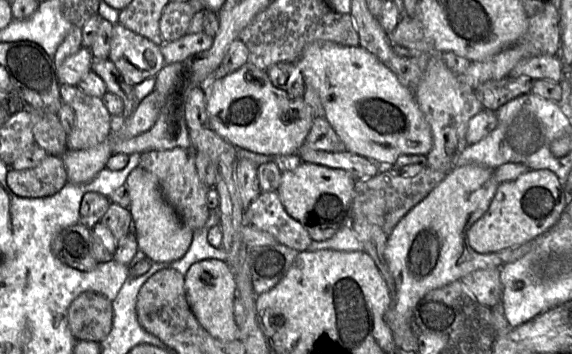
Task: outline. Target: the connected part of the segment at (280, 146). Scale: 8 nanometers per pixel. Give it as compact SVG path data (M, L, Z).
M247 63L228 76L214 81L211 85L201 84L205 93L209 129L236 148L275 157L297 154L308 136L314 116L303 98L294 98L286 91L276 87L265 70Z

